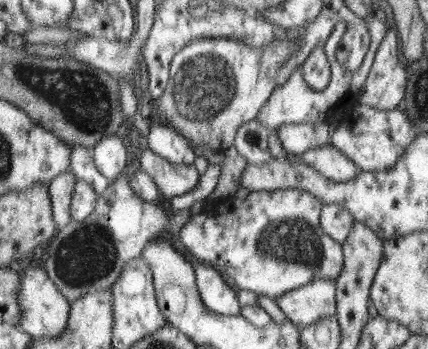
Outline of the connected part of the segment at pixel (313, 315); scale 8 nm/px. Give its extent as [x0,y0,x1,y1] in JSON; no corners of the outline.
[276,279,336,330]

